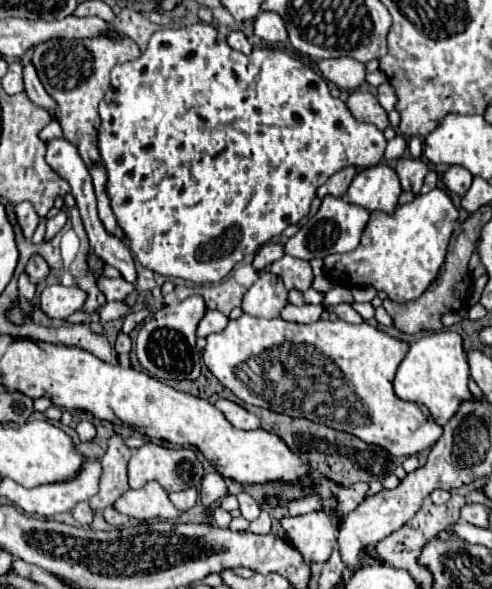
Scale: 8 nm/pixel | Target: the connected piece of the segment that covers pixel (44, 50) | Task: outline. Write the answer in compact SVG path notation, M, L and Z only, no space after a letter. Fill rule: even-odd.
M119 36L117 42L113 42L111 38L87 38L87 40L55 38L55 40L49 40L49 42L35 46L35 52L31 58L45 90L57 102L57 114L59 114L57 120L63 128L63 138L67 142L71 142L73 146L77 146L81 158L89 166L89 172L93 176L93 186L97 192L99 218L105 224L105 228L111 234L119 236L123 242L125 242L125 238L117 226L117 220L113 218L109 198L105 194L105 168L101 168L99 158L97 158L97 130L101 124L101 120L97 118L97 110L99 110L99 102L103 100L105 92L111 86L109 84L111 68L115 64L133 60L139 54L141 54L139 46L127 36Z

